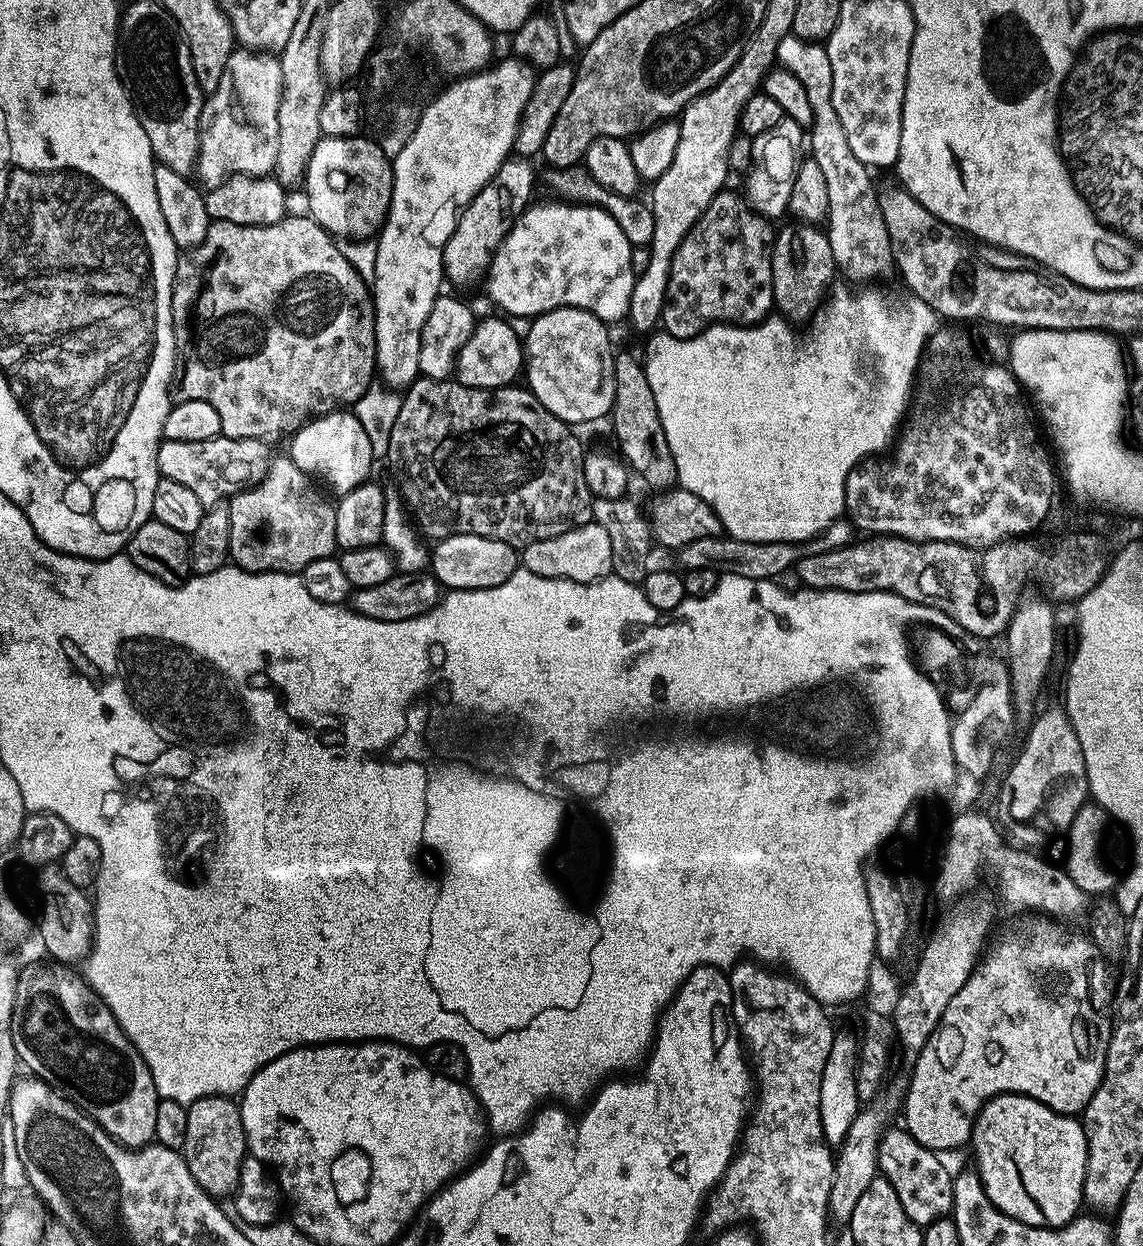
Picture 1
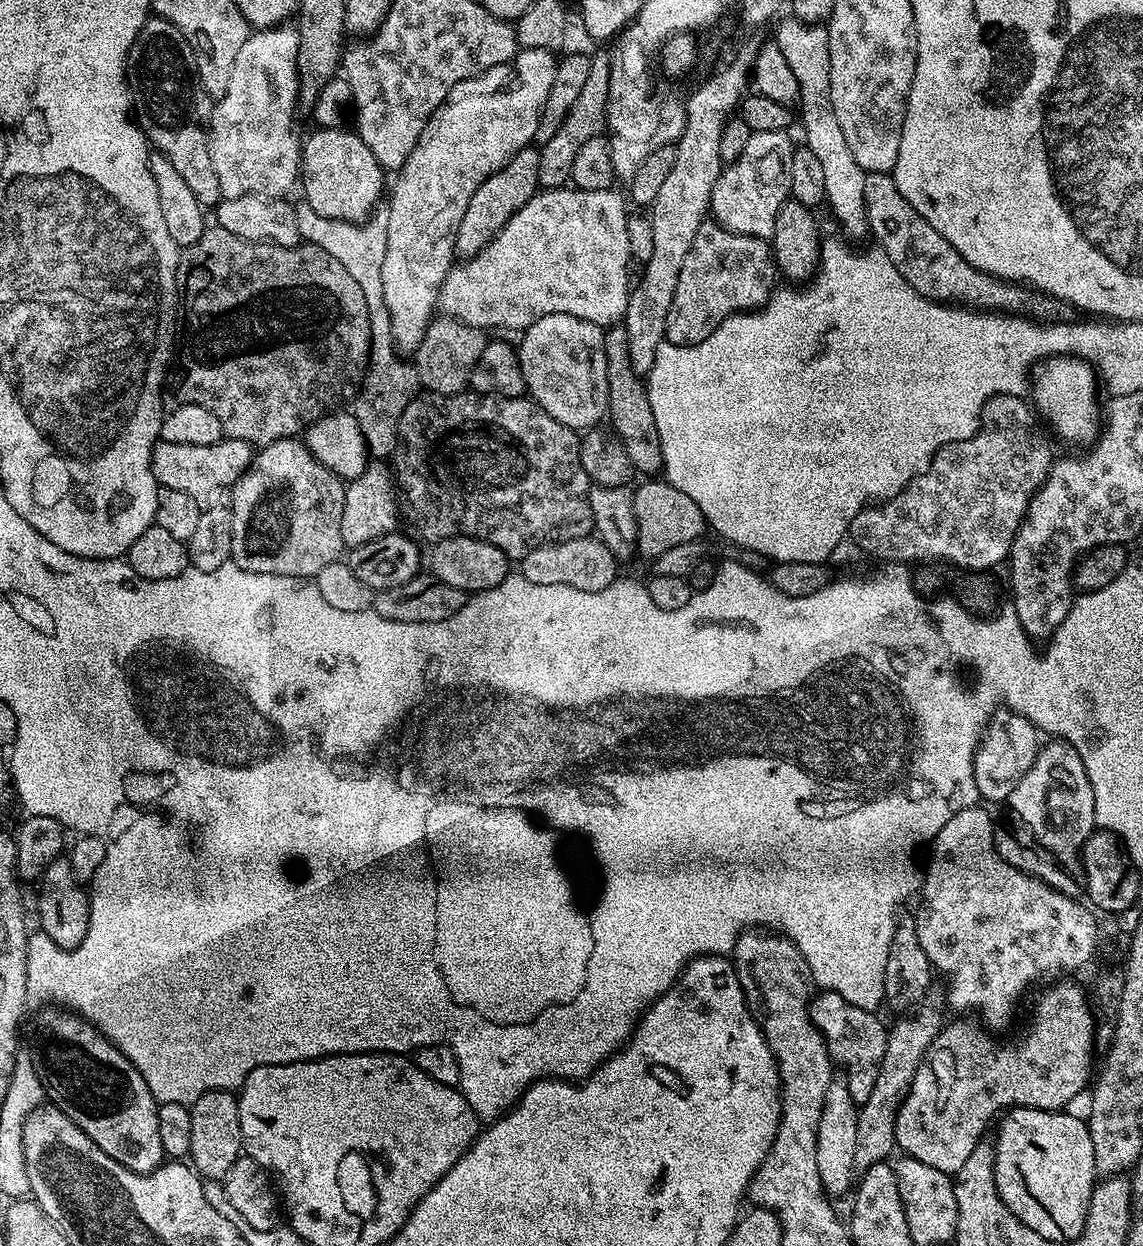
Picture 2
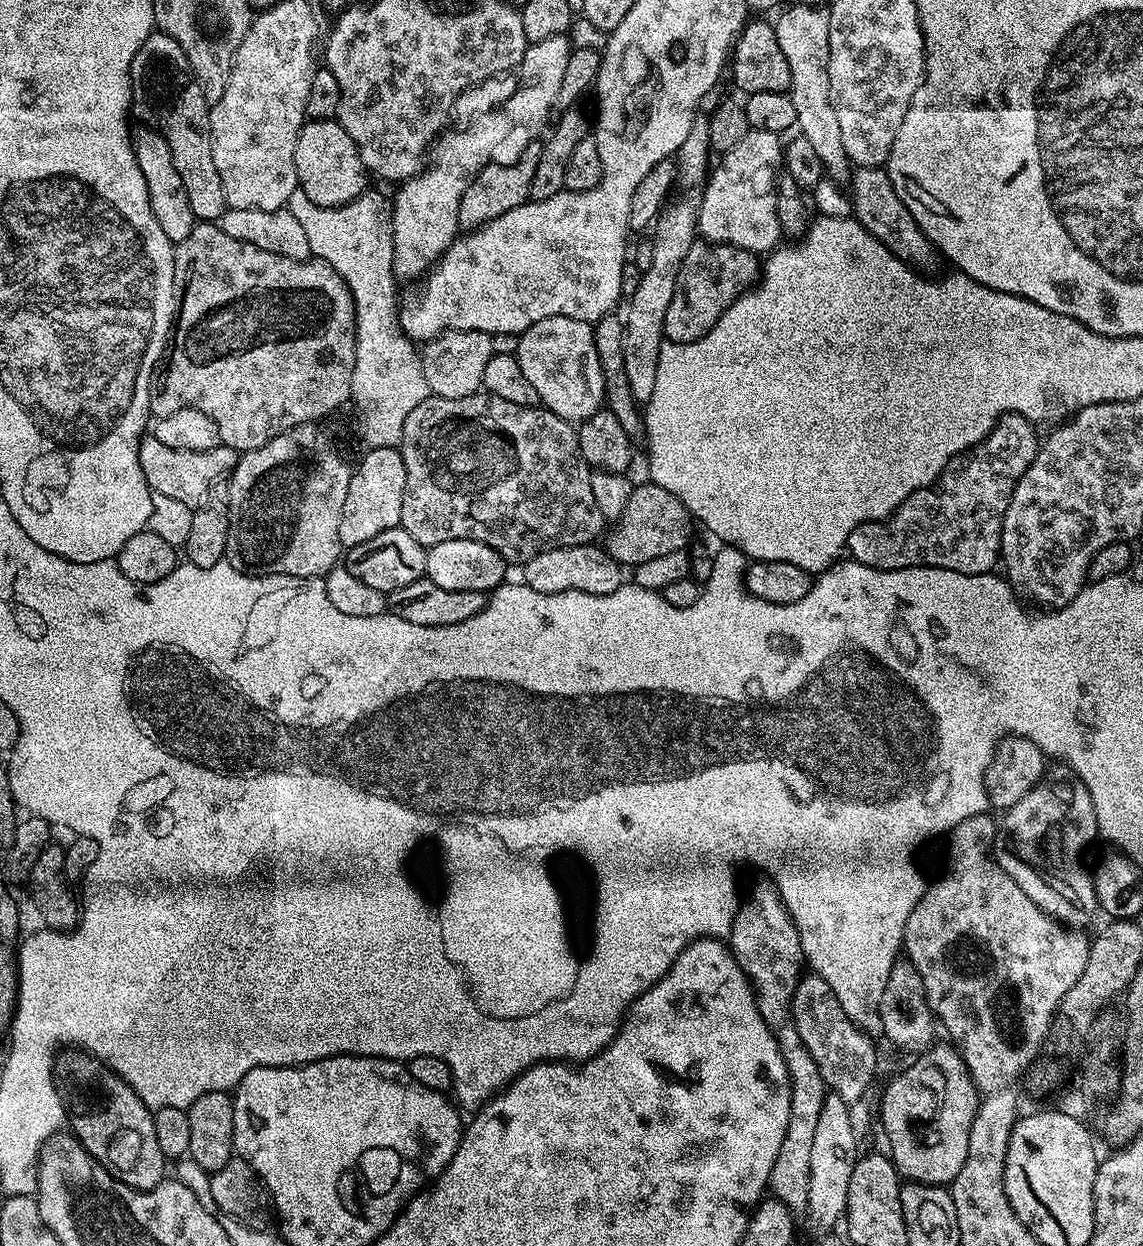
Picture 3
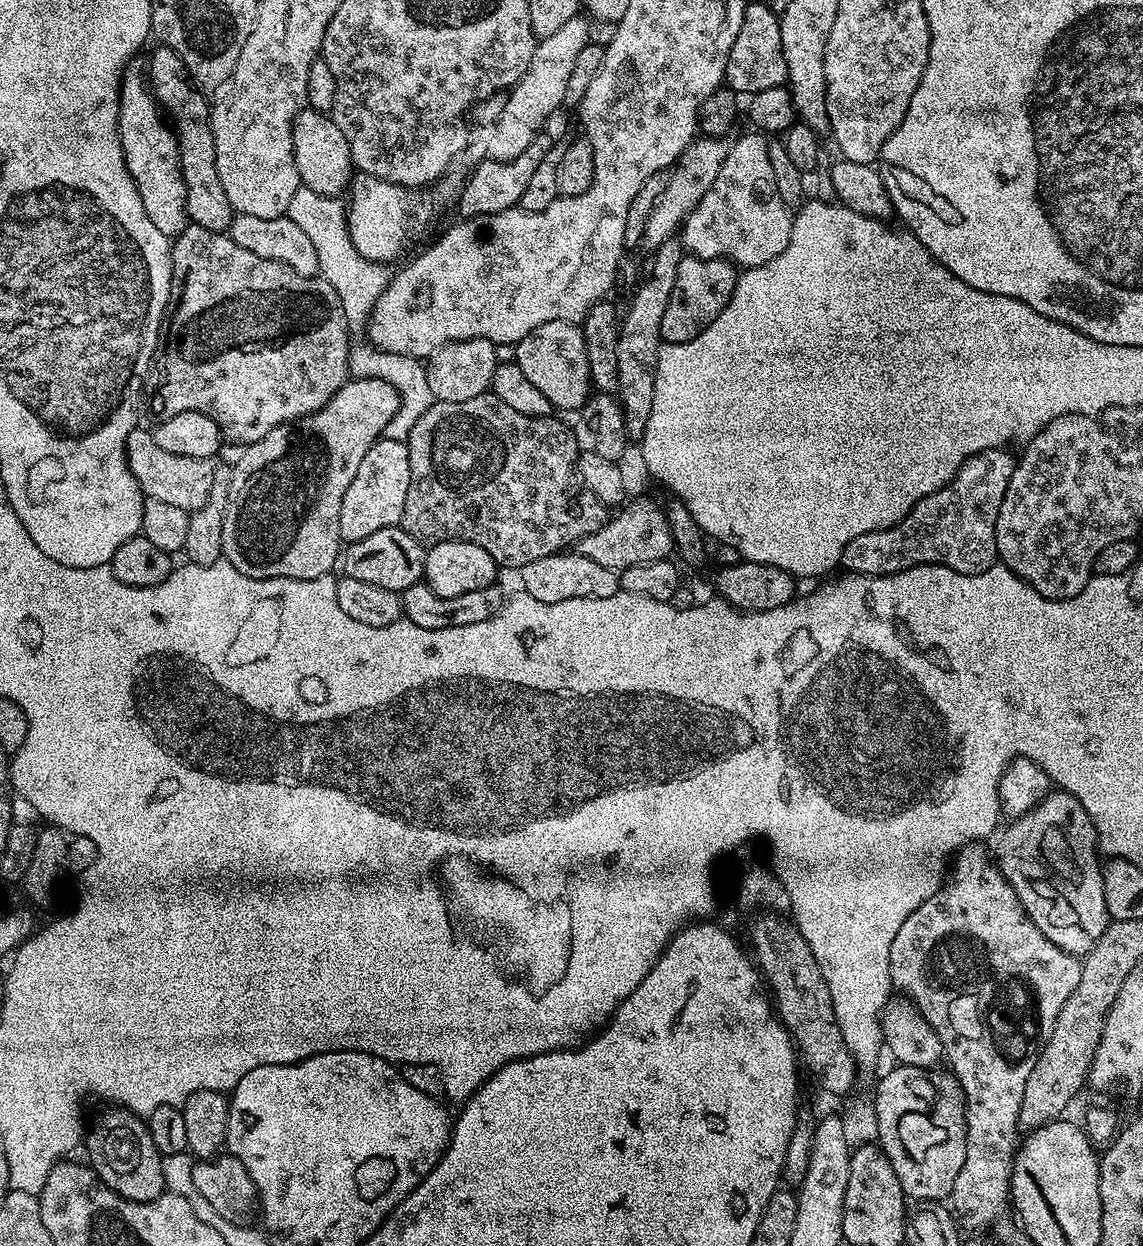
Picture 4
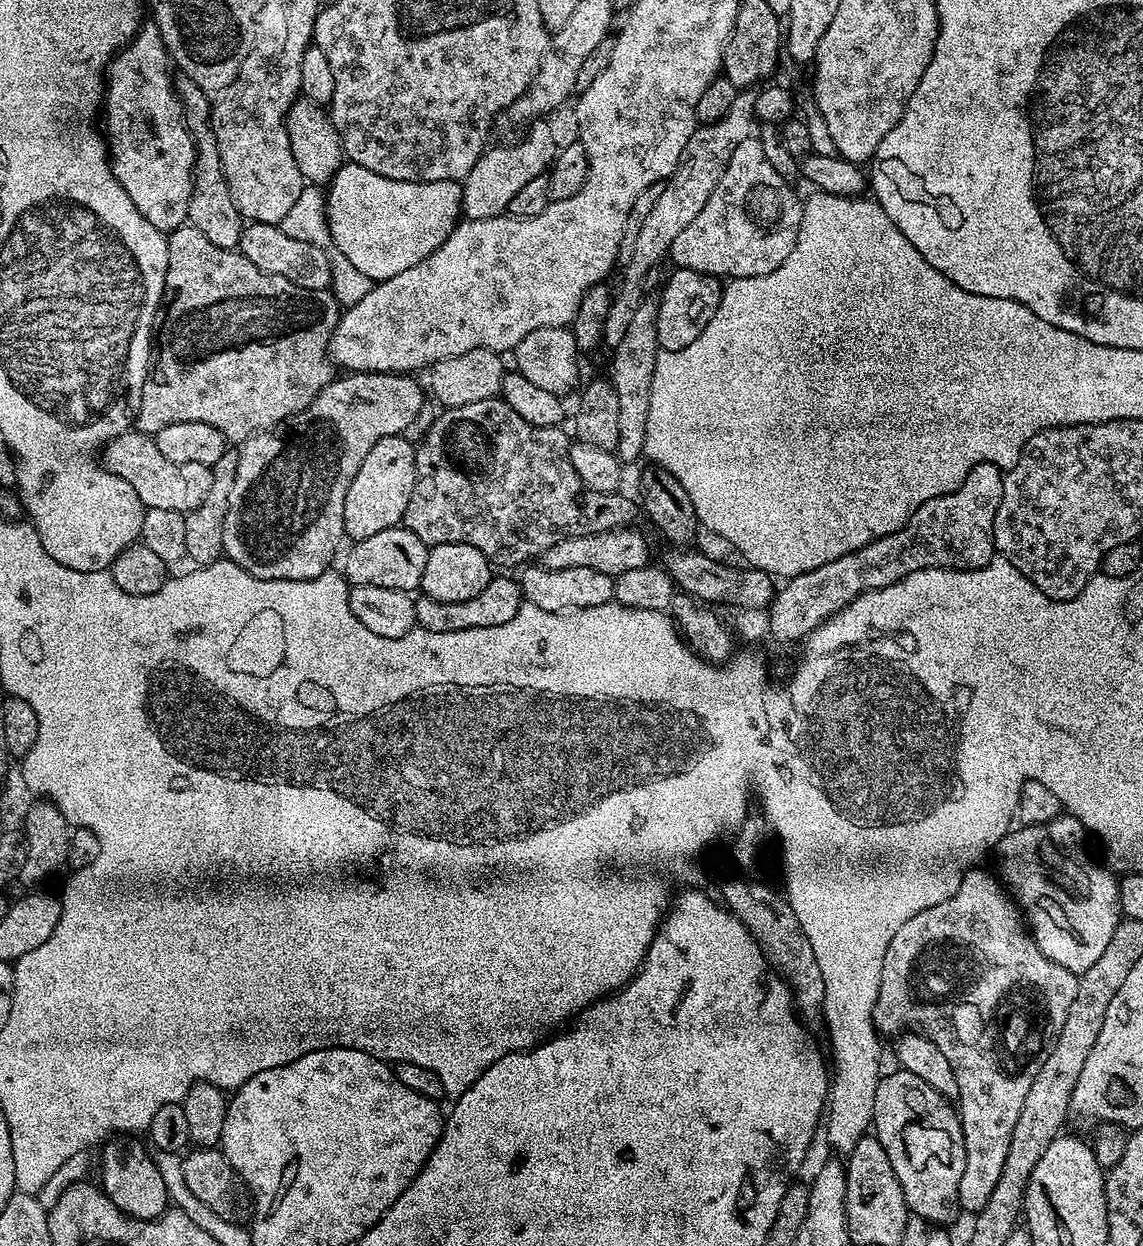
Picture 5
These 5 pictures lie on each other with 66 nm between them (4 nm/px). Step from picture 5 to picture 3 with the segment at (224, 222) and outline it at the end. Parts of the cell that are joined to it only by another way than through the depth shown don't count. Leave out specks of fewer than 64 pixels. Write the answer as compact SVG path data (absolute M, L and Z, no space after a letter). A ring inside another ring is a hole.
M153 30L142 42L138 54L132 59L132 107L141 125L152 128L170 146L174 154L174 166L186 186L186 199L194 210L197 221L216 222L228 207L222 190L222 178L218 178L218 166L214 166L214 150L210 138L208 109L202 86L196 83L186 50L170 38L170 34Z

